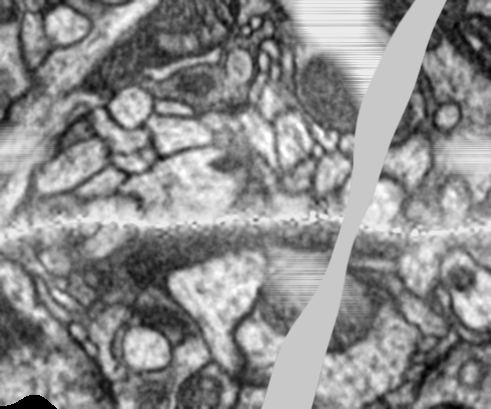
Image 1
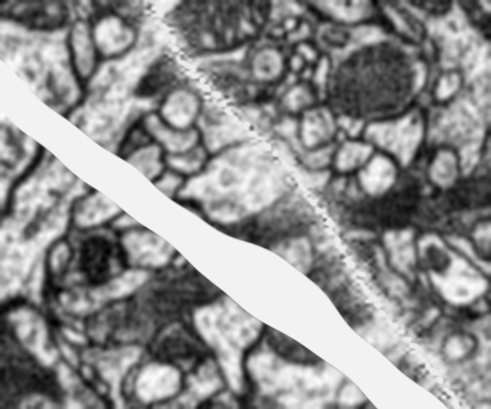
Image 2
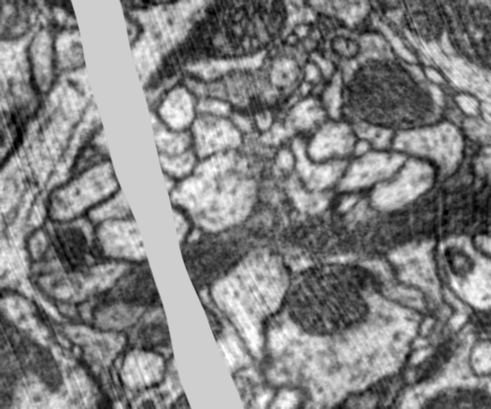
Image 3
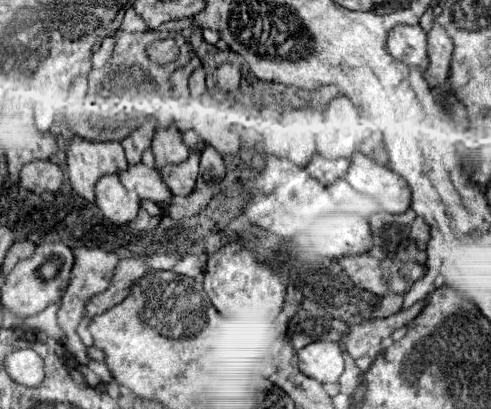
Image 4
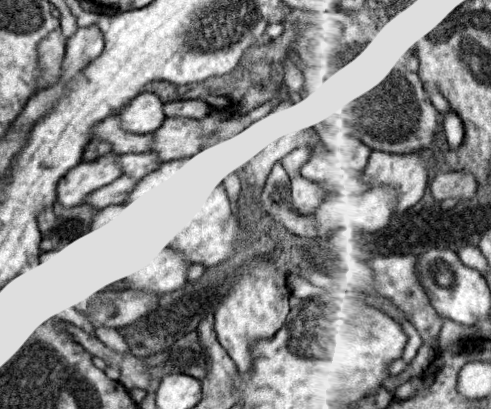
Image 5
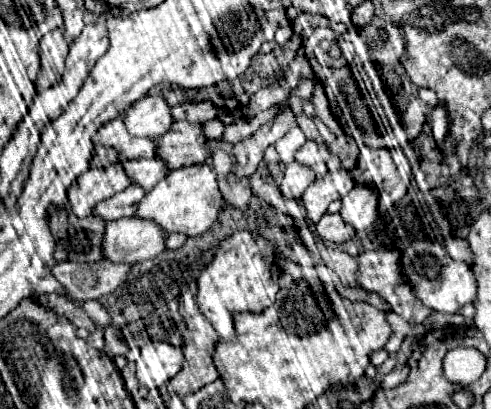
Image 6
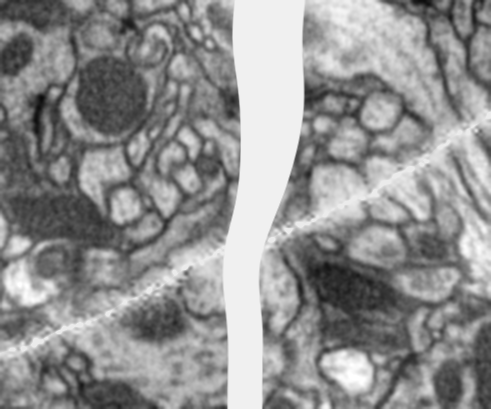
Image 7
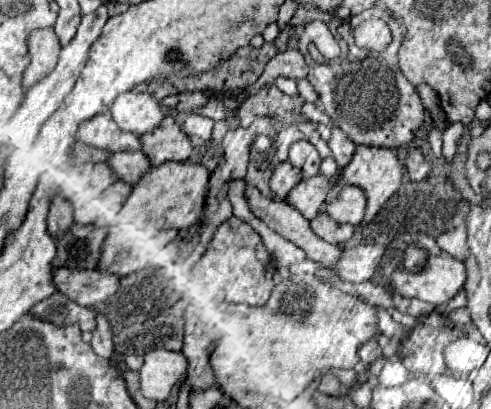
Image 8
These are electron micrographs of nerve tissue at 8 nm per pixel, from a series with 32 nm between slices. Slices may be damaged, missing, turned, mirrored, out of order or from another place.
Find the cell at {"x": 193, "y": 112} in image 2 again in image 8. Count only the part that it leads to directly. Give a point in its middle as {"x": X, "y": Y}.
{"x": 136, "y": 113}

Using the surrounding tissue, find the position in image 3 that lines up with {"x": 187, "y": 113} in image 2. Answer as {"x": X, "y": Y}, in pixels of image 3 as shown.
{"x": 186, "y": 113}

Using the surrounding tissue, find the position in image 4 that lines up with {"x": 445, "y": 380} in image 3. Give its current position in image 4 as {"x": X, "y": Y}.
{"x": 71, "y": 391}

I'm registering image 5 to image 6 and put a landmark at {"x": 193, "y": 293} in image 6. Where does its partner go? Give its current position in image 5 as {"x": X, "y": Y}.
{"x": 210, "y": 323}

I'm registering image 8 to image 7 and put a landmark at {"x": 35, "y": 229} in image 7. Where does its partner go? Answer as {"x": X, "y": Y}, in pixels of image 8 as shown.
{"x": 438, "y": 227}

